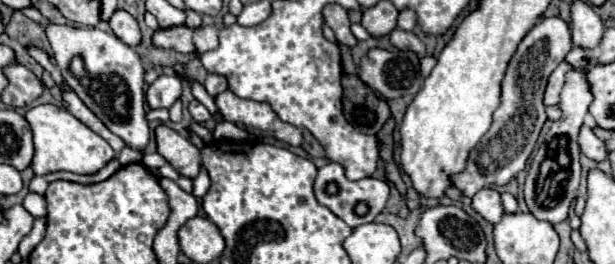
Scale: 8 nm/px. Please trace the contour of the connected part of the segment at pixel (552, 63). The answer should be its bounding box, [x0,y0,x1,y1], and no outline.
[452,16,570,198]

